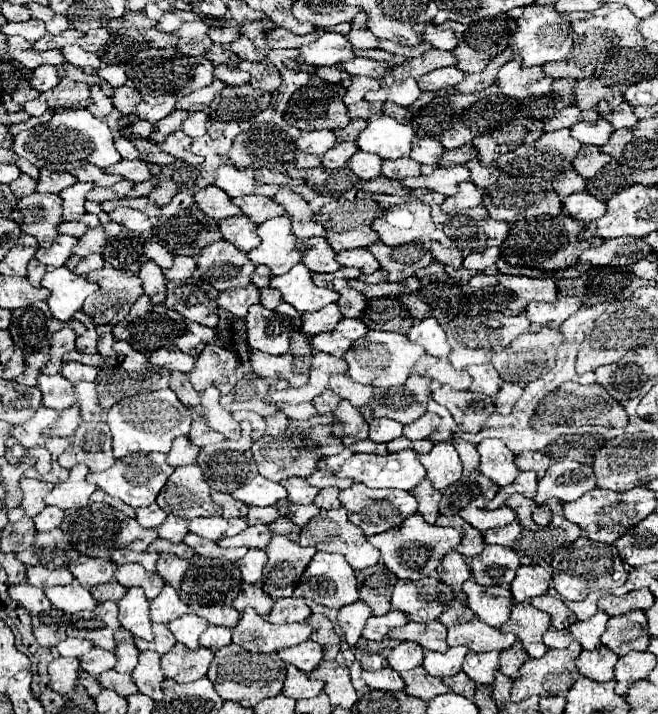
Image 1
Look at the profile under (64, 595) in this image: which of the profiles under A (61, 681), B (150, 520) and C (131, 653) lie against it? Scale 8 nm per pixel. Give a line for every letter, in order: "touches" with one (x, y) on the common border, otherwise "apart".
A: apart
B: apart
C: apart

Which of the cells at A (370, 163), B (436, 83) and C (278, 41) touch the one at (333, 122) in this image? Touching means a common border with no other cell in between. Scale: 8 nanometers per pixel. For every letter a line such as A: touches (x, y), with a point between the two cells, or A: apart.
A: apart
B: apart
C: apart

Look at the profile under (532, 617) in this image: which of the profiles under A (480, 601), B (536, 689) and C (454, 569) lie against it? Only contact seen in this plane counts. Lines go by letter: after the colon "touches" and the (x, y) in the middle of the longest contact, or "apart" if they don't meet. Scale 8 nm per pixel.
A: touches (508, 616)
B: touches (539, 657)
C: apart

